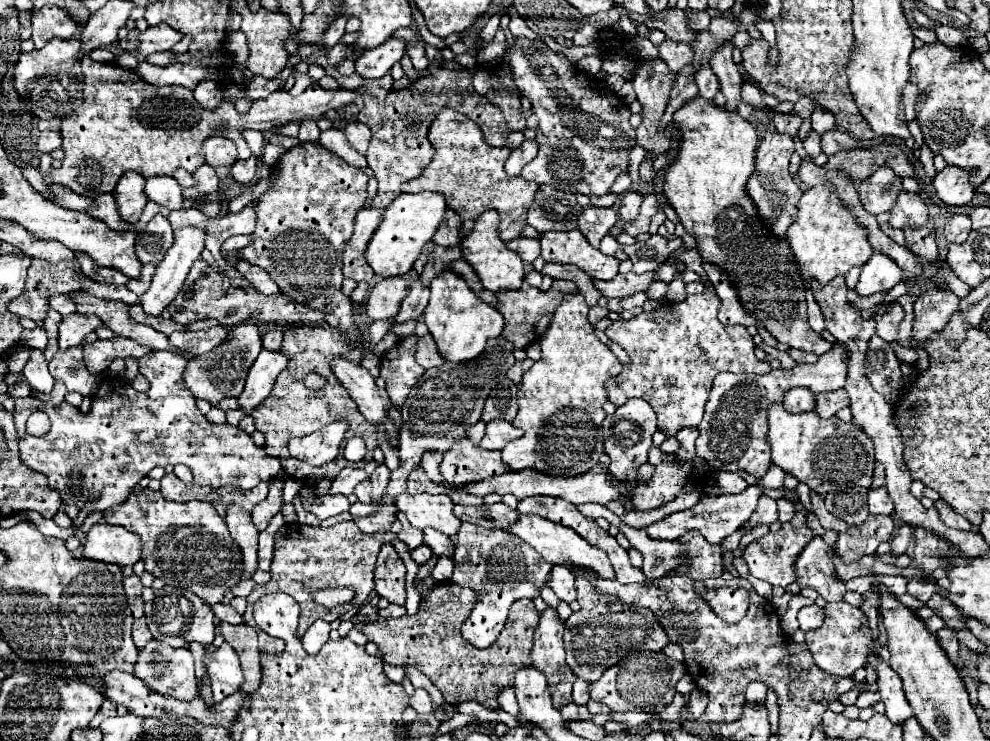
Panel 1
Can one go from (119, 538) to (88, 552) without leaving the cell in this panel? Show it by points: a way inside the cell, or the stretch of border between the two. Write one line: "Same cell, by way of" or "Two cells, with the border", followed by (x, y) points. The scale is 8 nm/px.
Same cell, by way of (103, 539)

